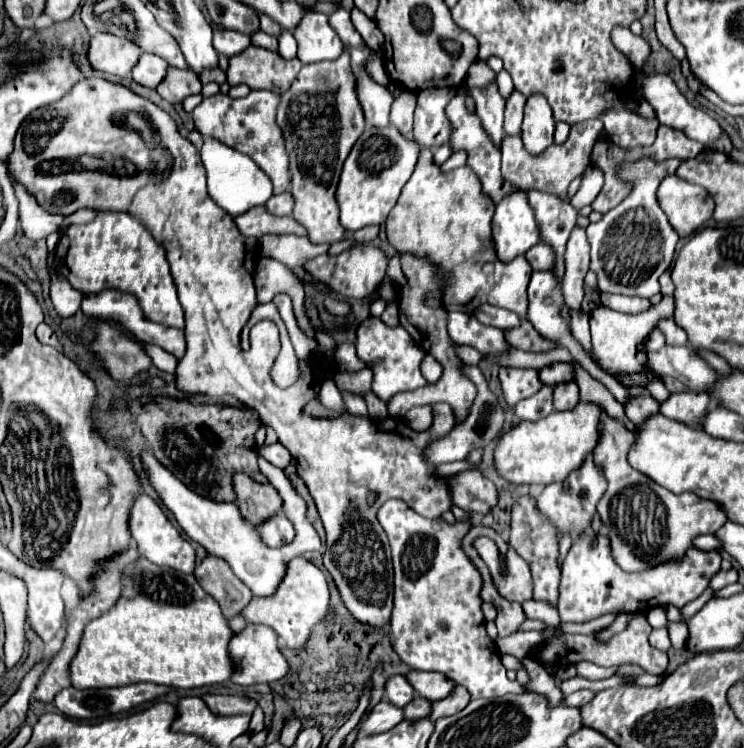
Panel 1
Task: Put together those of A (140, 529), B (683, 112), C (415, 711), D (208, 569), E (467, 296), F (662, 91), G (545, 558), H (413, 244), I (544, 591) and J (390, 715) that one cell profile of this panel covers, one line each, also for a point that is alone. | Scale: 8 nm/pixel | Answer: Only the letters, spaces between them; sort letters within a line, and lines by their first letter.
A
B F
C
D
E H
G I
J

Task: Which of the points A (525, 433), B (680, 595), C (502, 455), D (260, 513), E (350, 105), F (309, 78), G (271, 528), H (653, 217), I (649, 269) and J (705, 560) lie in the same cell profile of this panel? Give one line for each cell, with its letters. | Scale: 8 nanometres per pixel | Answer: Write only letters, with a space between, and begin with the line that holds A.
A C
B J
D
E F
G
H I

